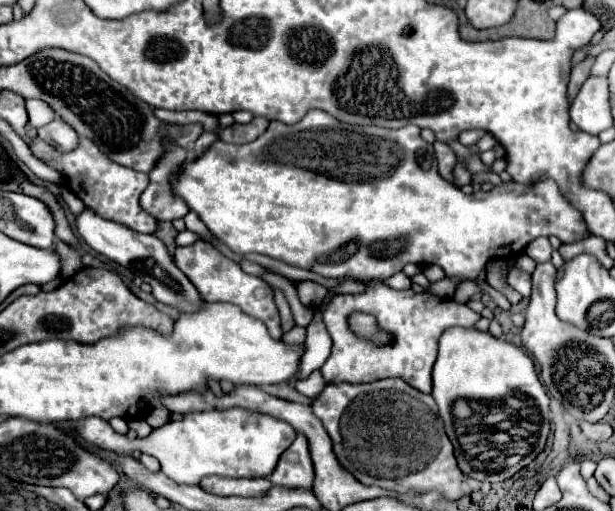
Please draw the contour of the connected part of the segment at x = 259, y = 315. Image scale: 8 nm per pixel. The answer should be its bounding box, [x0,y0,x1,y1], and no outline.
[173,241,283,339]

